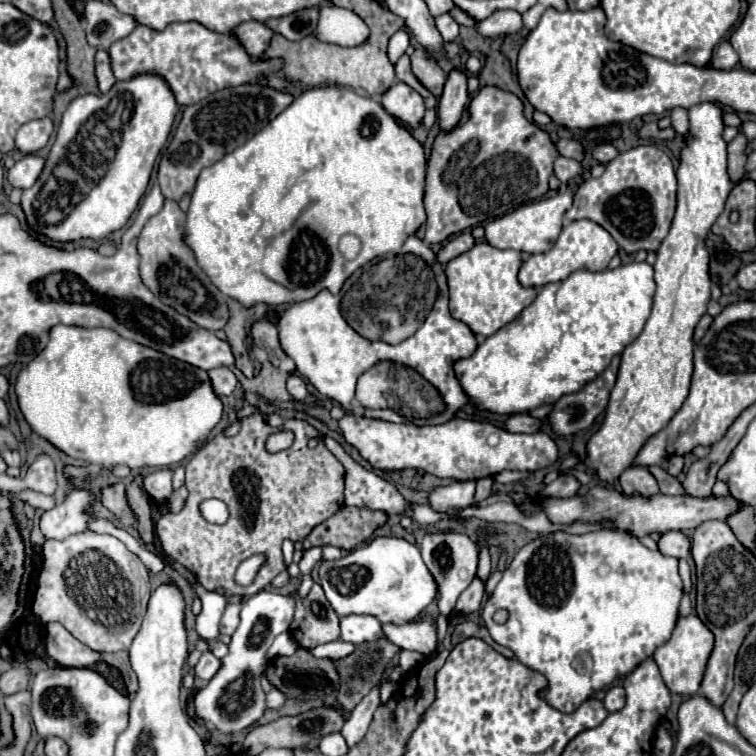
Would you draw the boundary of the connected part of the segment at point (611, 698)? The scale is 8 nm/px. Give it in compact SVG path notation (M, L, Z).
M611 687L611 689L607 691L603 703L605 703L605 709L607 709L609 713L619 711L619 709L625 705L625 691L623 691L621 687Z

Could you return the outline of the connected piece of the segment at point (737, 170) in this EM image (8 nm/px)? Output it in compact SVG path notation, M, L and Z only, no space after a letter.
M739 133L727 145L727 151L729 151L729 177L733 181L739 181L743 177L743 173L745 173L745 161L747 161L745 147L747 147L747 139L745 139L743 133Z

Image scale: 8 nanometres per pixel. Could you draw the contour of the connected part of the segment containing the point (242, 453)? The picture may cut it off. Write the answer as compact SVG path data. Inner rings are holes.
M245 405L241 409L235 409L235 419L239 423L239 433L233 437L225 437L223 433L217 433L211 441L207 441L187 463L185 463L185 487L189 491L189 499L183 511L179 513L167 513L161 515L159 521L155 523L157 537L161 541L163 551L179 561L185 569L189 569L197 581L209 589L209 591L219 591L223 589L225 595L255 595L259 593L265 585L271 583L271 579L285 569L283 557L281 557L281 543L285 539L303 541L311 529L331 515L335 515L343 505L343 475L345 469L343 465L335 459L335 455L325 447L323 441L317 441L317 445L311 445L311 439L319 437L321 433L309 425L307 421L299 419L289 419L289 431L295 433L295 443L281 451L281 453L267 453L265 451L265 439L275 431L265 419L259 407ZM205 499L221 499L229 507L229 519L225 525L211 525L207 523L201 513L199 513L199 503ZM265 553L267 555L267 565L259 571L255 583L249 587L241 587L235 583L235 569L239 567L241 561L245 561L251 555Z

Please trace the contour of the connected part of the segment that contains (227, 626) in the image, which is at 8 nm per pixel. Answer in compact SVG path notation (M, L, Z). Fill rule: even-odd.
M227 605L223 617L221 617L221 633L223 635L233 635L233 631L239 625L239 611L241 605Z

